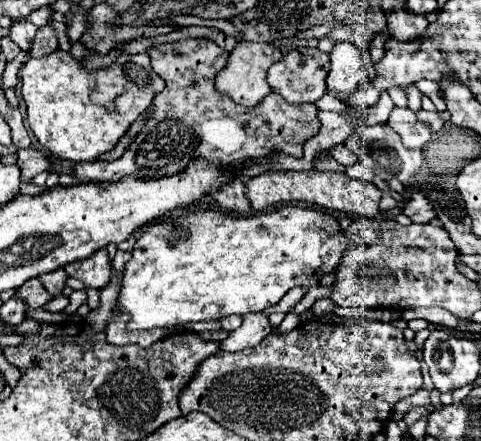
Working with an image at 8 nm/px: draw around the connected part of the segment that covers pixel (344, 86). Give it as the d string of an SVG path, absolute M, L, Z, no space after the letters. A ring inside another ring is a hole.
M350 40L338 42L330 52L330 58L332 68L326 78L328 88L350 94L358 88L360 82L368 80L368 72L362 62L362 50L354 42Z

